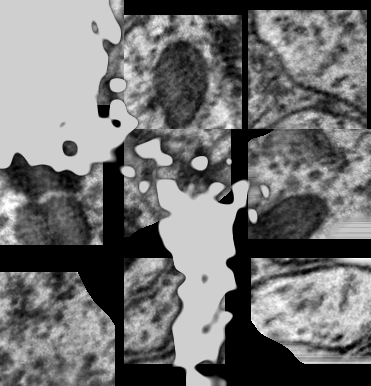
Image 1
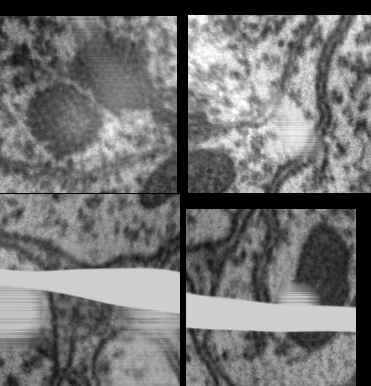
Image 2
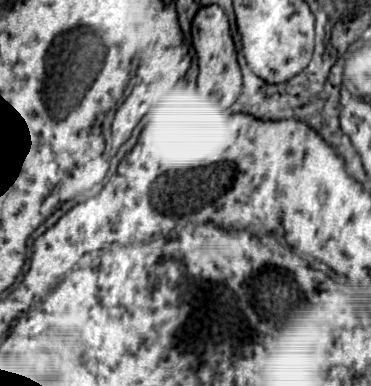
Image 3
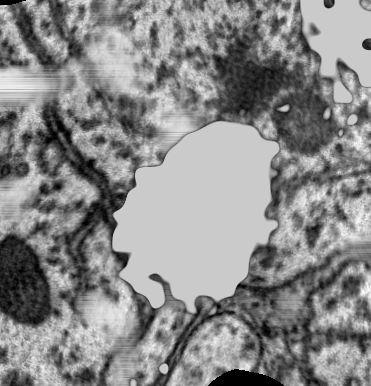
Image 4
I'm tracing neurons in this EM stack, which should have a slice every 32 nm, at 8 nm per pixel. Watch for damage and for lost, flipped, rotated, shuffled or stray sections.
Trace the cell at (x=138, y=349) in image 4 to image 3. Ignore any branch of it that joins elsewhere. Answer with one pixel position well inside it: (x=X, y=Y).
(x=218, y=81)

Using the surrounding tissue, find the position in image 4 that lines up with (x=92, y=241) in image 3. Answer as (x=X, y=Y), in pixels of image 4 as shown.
(x=115, y=129)

